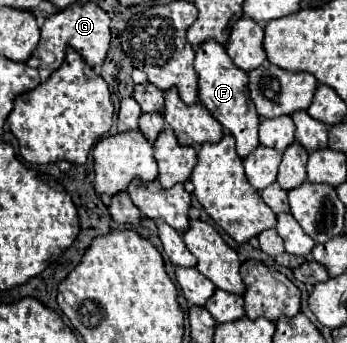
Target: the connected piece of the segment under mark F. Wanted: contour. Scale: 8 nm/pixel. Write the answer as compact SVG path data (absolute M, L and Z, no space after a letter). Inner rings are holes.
M213 39L197 47L195 71L199 75L199 101L213 113L213 117L223 125L223 129L237 139L239 157L249 155L259 145L259 137L257 137L259 115L253 101L247 97L247 81L249 81L247 73L241 71L231 61L225 47Z

